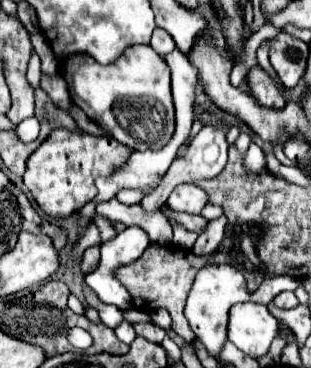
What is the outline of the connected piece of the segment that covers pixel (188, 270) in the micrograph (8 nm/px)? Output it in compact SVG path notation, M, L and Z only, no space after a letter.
M150 243L140 259L116 269L116 279L128 289L128 293L132 297L132 307L136 307L138 311L152 311L154 307L166 309L172 317L172 329L182 339L194 341L196 337L190 331L188 321L186 321L182 311L186 305L188 291L192 287L194 275L200 271L200 267L204 267L208 263L214 263L214 255L200 255L198 257L192 251L182 251L178 247L172 247L172 245L160 247L158 243Z

